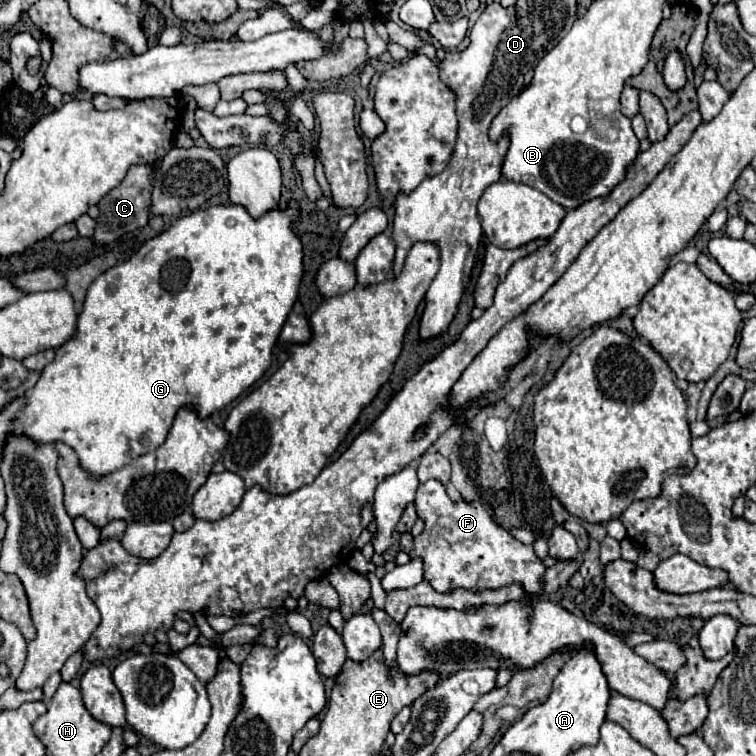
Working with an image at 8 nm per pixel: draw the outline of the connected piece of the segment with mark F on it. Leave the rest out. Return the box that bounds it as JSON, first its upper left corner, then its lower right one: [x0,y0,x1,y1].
[409,480,547,606]

